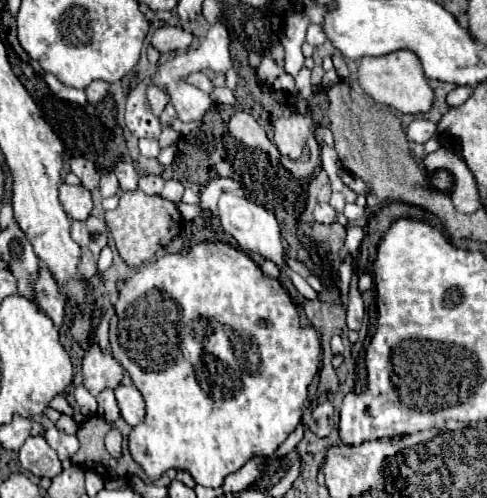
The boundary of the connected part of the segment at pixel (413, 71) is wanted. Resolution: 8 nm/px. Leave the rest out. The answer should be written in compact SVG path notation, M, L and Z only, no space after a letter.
M406 49L388 53L384 57L362 57L358 61L358 83L376 103L394 107L400 113L418 115L418 113L428 113L432 107L434 93L424 77L420 59Z

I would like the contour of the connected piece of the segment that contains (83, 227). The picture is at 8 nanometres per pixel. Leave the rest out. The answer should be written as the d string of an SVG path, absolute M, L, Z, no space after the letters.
M88 217L86 221L72 221L72 239L80 245L80 261L78 261L78 275L84 279L92 279L96 275L96 261L106 247L106 223L98 217Z

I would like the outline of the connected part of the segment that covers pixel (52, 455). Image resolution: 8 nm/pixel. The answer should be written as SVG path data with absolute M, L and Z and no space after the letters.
M42 435L28 437L20 447L20 463L24 469L32 471L36 477L54 477L62 471L56 451L46 443Z

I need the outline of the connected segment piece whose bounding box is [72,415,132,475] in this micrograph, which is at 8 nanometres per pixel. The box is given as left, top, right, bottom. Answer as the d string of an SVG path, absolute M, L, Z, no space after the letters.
M92 415L92 417L84 419L84 423L78 429L80 449L72 457L72 463L78 465L78 467L82 467L82 469L92 469L92 471L96 471L96 473L102 475L102 463L104 463L104 457L102 457L104 451L102 449L106 449L104 447L104 437L114 427L118 431L121 431L123 437L122 455L130 455L127 443L132 427L124 419L118 419L114 423L106 423L102 417Z

